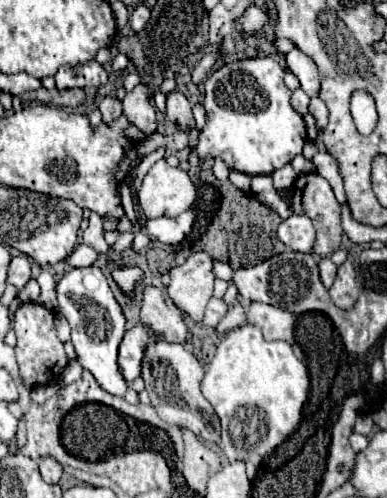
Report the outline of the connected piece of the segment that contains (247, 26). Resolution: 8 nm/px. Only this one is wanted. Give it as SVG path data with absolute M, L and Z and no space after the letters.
M250 6L240 22L248 36L262 36L262 28L268 24L268 12L262 6Z

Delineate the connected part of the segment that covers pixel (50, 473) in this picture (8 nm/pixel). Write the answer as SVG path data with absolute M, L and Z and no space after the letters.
M44 456L42 460L40 460L40 474L42 474L42 478L46 480L46 482L58 482L60 480L60 476L62 476L62 466L60 466L60 462L58 460L54 460L52 456Z

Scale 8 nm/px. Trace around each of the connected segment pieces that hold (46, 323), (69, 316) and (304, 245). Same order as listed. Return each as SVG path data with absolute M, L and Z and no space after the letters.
M20 304L14 314L14 332L16 332L16 360L20 368L20 378L26 388L34 388L36 384L54 382L68 364L64 344L56 336L54 314L42 308L40 304Z
M72 268L56 284L56 298L60 312L72 328L72 344L76 350L76 360L94 374L96 382L114 396L126 394L126 380L118 372L118 344L124 336L124 314L106 282L100 268Z
M290 216L282 220L278 226L278 238L284 246L296 252L312 252L314 246L314 226L310 224L308 216Z

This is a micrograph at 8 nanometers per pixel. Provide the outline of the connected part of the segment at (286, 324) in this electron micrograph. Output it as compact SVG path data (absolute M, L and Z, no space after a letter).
M252 302L244 306L246 310L246 324L258 326L264 334L264 340L294 340L294 314L274 308L270 304Z

